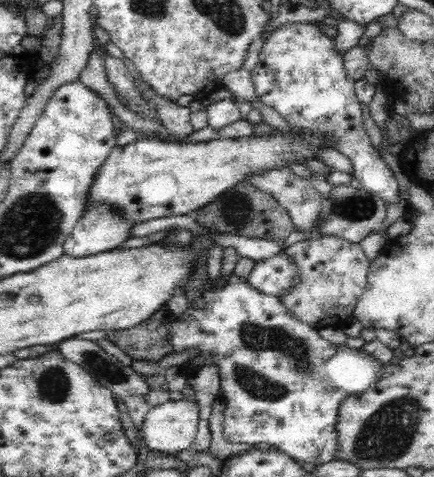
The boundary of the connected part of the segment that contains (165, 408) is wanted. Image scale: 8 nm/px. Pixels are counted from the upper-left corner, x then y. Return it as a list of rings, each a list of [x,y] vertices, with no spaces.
[[[168,400],[151,407],[141,426],[141,434],[149,451],[160,455],[176,455],[194,443],[199,423],[195,402]]]

